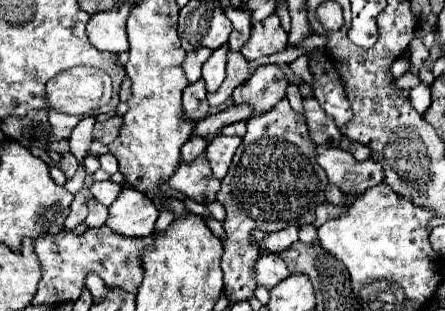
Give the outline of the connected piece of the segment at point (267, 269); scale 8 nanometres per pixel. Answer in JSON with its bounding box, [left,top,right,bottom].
[253,253,289,289]

